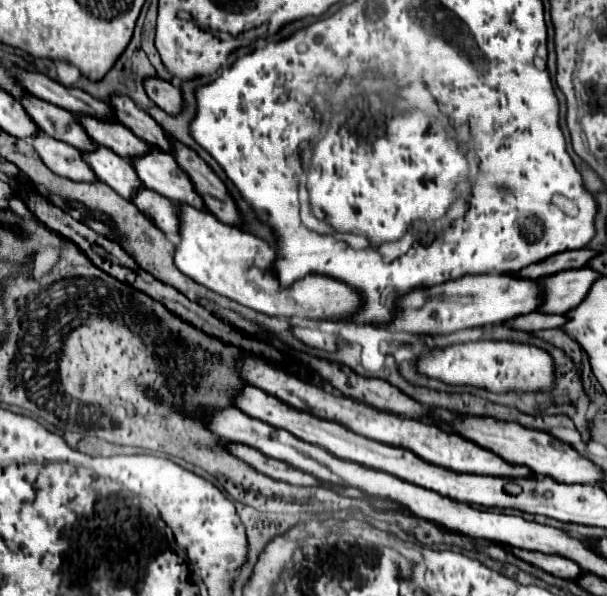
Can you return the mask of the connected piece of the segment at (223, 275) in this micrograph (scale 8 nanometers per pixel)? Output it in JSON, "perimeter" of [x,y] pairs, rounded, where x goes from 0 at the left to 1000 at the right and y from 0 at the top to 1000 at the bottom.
{"perimeter":[[[293,341],[290,351],[297,367],[297,408],[287,418],[287,441],[306,465],[343,482],[346,488],[435,529],[491,529],[517,539],[570,532],[593,512],[593,495],[586,488],[534,461],[507,461],[465,488],[458,468],[445,458],[455,421],[435,401],[362,374],[349,357],[316,344]]]}

